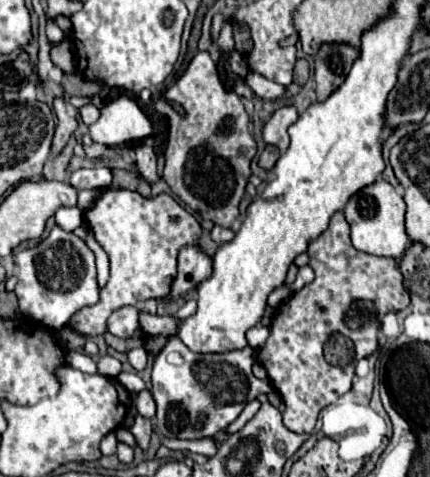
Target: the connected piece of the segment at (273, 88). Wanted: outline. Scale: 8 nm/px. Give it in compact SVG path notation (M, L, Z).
M251 72L247 78L245 78L245 84L253 90L255 96L259 96L261 100L277 100L285 94L285 86L277 84L277 82L271 82L255 72Z

